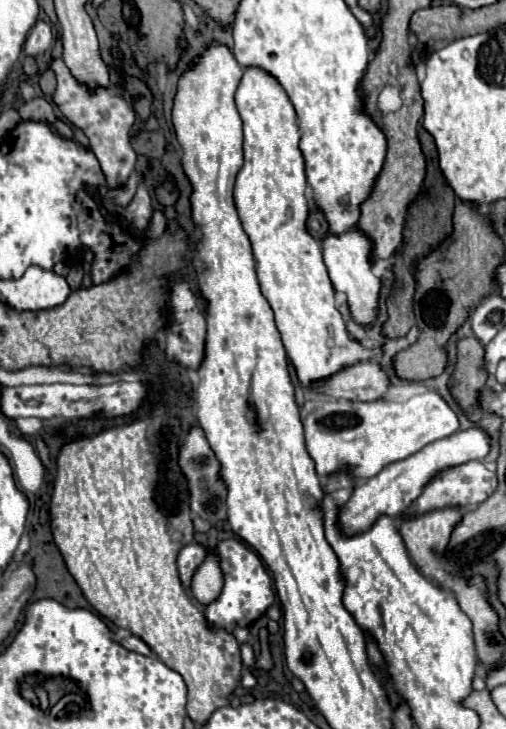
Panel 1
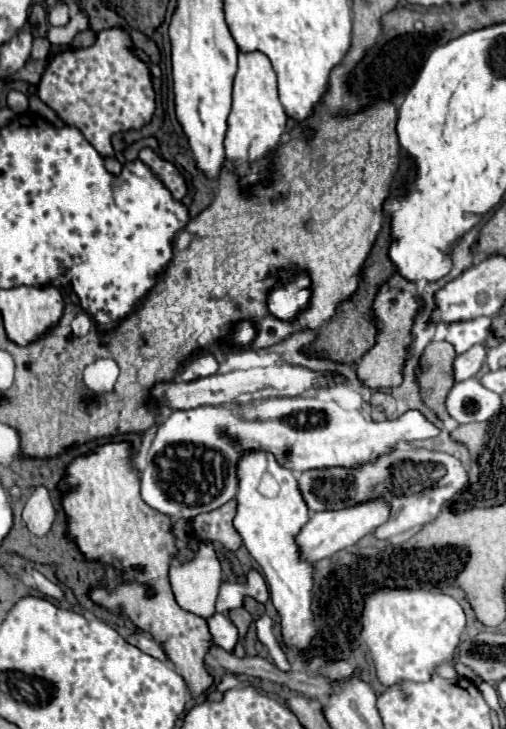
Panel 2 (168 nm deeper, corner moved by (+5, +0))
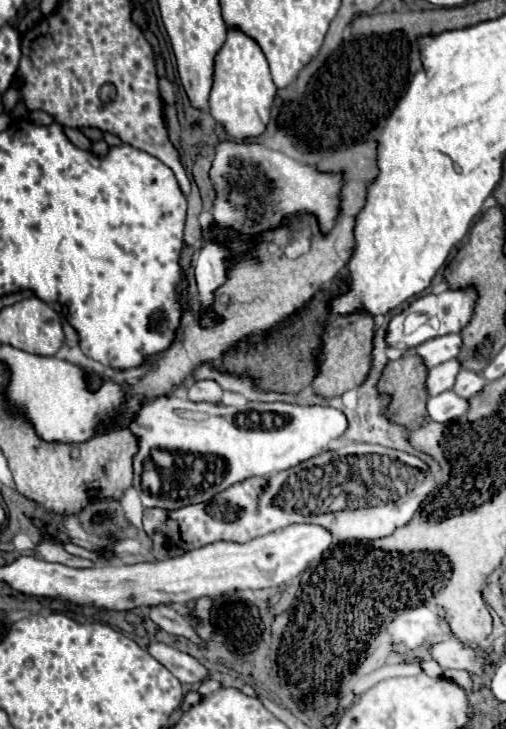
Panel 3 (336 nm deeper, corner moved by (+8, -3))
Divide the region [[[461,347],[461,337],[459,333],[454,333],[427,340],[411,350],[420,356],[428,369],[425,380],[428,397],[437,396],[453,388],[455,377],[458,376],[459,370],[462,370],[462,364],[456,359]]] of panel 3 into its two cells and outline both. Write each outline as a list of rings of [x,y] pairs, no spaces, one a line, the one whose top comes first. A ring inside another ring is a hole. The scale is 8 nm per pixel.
[[[454,333],[454,335],[446,334],[427,340],[419,347],[412,349],[411,352],[420,356],[427,369],[431,369],[438,364],[456,359],[461,347],[461,337],[459,337],[459,333]]]
[[[457,359],[448,360],[448,362],[428,369],[425,380],[428,397],[437,396],[441,392],[451,390],[459,370],[462,370],[462,364]]]

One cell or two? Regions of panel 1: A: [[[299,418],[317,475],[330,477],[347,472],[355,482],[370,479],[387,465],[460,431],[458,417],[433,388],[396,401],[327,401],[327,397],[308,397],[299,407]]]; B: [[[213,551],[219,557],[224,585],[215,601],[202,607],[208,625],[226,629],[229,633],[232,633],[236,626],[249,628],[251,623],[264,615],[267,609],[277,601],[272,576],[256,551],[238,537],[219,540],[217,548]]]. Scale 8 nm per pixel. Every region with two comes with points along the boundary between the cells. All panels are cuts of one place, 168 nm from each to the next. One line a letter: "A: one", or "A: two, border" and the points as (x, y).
A: one
B: one

